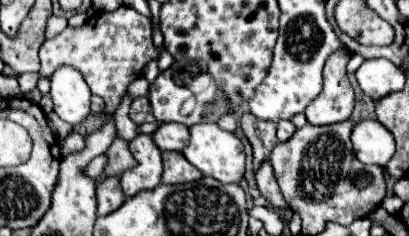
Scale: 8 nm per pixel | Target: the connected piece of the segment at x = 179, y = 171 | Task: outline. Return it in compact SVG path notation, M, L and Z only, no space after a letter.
M164 151L162 159L164 159L162 183L174 185L174 183L188 183L188 181L202 179L202 173L194 165L190 165L182 153Z

